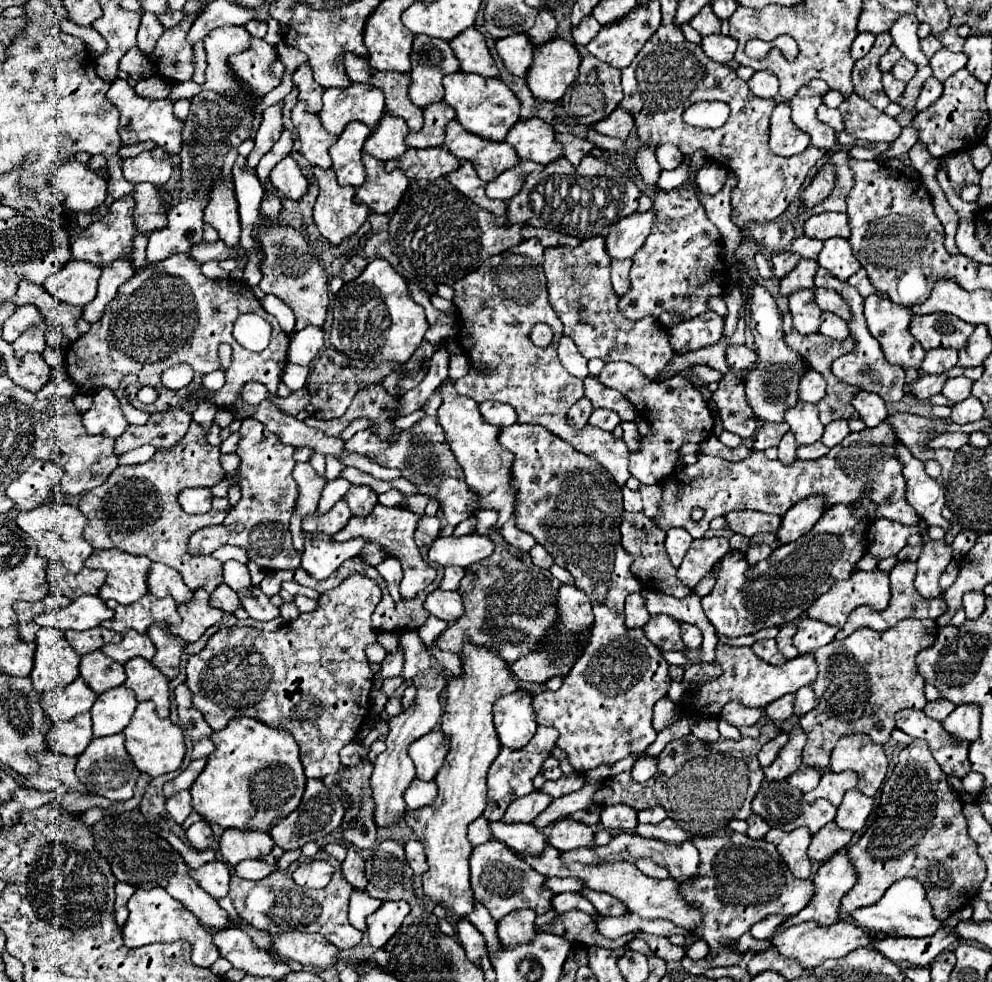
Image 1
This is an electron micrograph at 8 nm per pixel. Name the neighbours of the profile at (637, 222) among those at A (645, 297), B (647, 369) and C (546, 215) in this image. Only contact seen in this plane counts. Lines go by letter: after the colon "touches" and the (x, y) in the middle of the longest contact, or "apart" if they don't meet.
A: touches (649, 232)
B: touches (605, 248)
C: touches (618, 221)

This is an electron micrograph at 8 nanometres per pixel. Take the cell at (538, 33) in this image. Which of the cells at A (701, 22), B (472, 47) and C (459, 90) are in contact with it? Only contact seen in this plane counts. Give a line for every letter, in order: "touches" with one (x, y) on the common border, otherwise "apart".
A: apart
B: apart
C: apart

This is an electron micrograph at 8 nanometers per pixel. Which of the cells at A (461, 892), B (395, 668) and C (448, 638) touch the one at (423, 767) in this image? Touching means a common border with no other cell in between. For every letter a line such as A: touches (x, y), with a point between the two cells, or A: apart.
A: touches (446, 751)
B: apart
C: apart

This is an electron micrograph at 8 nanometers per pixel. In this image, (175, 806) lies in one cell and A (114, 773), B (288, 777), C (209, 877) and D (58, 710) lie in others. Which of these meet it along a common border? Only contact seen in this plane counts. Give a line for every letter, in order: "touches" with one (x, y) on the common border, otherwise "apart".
A: apart
B: touches (191, 799)
C: apart
D: apart

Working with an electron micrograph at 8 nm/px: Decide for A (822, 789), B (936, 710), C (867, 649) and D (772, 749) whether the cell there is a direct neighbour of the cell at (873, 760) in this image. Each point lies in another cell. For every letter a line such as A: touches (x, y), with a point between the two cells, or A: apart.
A: touches (844, 771)
B: apart
C: touches (846, 735)
D: apart

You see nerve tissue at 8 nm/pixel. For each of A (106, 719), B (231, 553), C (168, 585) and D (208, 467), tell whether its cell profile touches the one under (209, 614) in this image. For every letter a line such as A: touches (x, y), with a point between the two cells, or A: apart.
A: apart
B: apart
C: touches (187, 601)
D: touches (203, 589)

